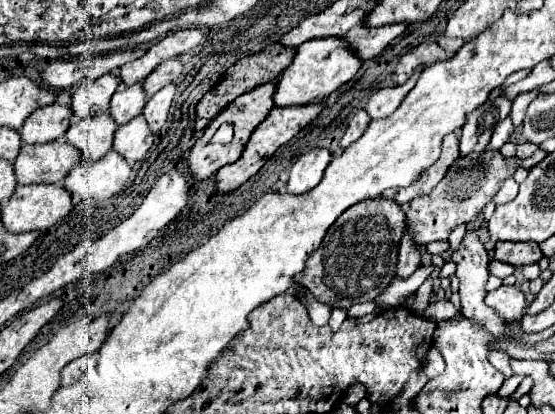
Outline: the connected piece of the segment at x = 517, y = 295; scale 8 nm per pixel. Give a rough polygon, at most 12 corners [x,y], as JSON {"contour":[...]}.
{"contour":[[516,286],[488,292],[486,304],[522,320],[530,302]]}

